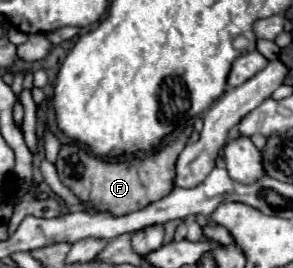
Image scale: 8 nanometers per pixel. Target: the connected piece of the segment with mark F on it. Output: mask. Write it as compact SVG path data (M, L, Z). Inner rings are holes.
M186 126L176 142L160 146L154 154L136 158L136 164L122 162L118 158L100 158L90 154L84 146L78 142L66 142L60 148L60 156L56 162L60 180L86 204L98 208L98 210L110 210L112 214L126 214L138 208L144 208L146 204L160 200L172 190L172 178L174 178L174 162L178 154L184 148L186 138L190 136L192 126Z

